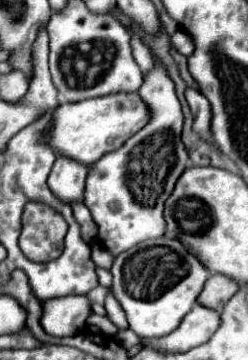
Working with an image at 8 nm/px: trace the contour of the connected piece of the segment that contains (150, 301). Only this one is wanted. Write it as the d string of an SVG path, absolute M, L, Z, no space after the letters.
M160 237L138 243L114 259L112 293L126 311L128 325L140 337L164 337L172 333L196 303L204 281L210 277L202 263L184 249L178 239Z

